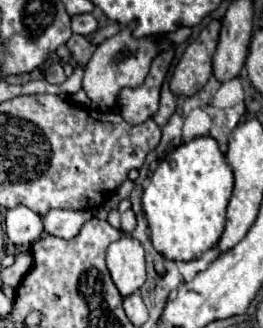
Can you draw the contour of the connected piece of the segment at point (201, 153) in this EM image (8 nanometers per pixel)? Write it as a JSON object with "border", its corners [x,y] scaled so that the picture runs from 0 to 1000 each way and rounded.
{"border":[[[798,415],[662,451],[654,482],[662,506],[654,488],[608,494],[570,537],[570,561],[540,591],[540,634],[593,768],[662,799],[715,799],[829,744],[852,707],[890,537],[821,427]]]}

